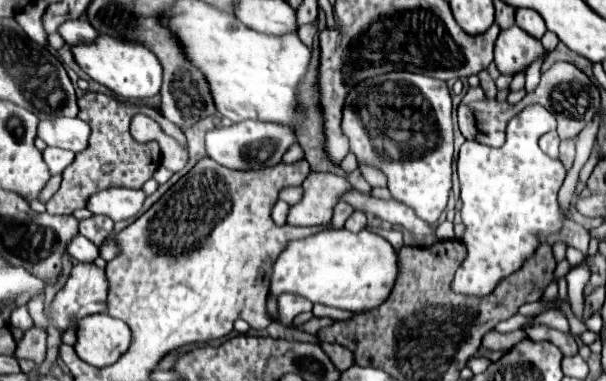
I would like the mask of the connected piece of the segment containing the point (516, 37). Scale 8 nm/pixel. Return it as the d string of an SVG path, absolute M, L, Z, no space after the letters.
M510 26L500 32L494 48L494 62L502 74L514 76L526 70L530 62L544 54L540 40L532 38L520 26Z

